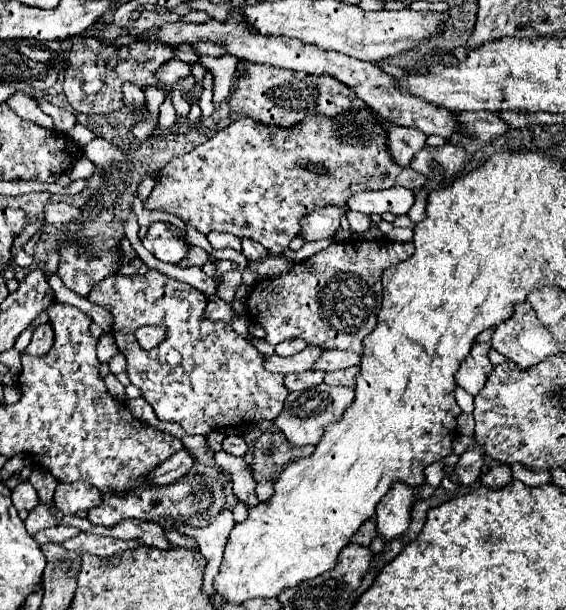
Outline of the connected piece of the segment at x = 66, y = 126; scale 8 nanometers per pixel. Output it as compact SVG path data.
M40 102L40 108L48 114L48 116L52 116L52 120L54 120L54 128L58 130L58 132L70 132L74 126L76 126L76 122L78 122L78 118L72 114L72 112L68 112L68 110L62 110L62 108L56 108L56 106L52 106L52 104L48 104L48 102Z

